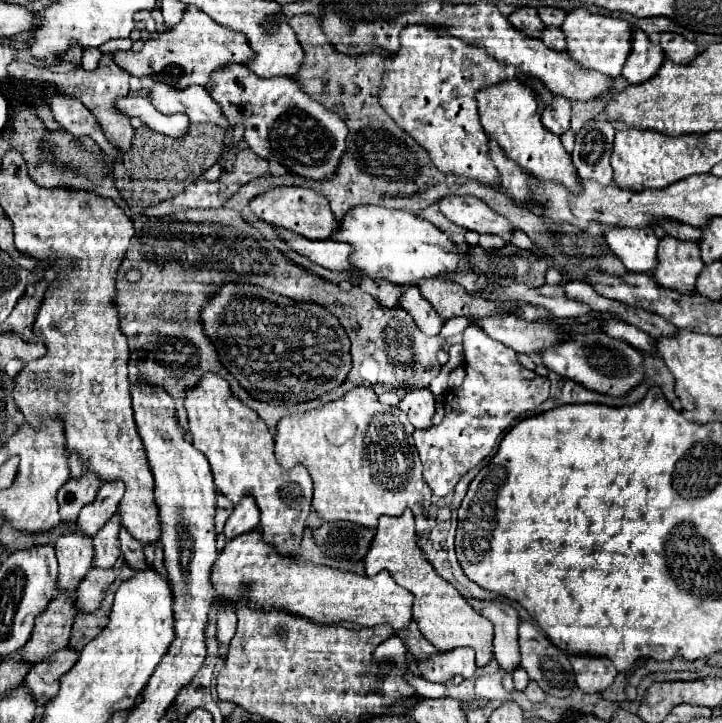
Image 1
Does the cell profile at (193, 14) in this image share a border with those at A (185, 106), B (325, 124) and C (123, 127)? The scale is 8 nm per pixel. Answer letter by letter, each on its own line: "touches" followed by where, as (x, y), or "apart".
A: touches (188, 86)
B: touches (222, 68)
C: touches (119, 65)

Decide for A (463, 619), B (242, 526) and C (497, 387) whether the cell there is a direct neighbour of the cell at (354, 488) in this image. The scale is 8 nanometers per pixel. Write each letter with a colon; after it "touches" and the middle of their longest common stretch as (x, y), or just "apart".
A: touches (398, 516)
B: apart
C: touches (421, 463)

